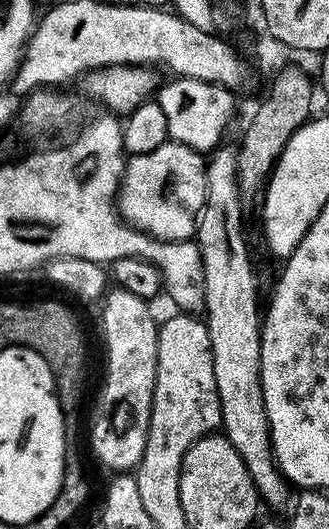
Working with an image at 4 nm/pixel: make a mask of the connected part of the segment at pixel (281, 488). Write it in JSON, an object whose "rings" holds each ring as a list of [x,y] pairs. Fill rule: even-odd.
{"rings":[[[219,147],[213,150],[206,167],[206,205],[198,219],[196,240],[202,252],[202,274],[206,307],[204,320],[210,336],[210,354],[216,375],[218,398],[222,408],[222,424],[225,437],[236,447],[240,459],[248,467],[254,486],[258,488],[259,498],[270,505],[282,505],[286,501],[288,482],[278,471],[270,452],[270,426],[266,424],[266,412],[262,399],[262,379],[264,365],[264,337],[260,332],[260,305],[256,297],[257,281],[254,269],[250,266],[250,253],[246,250],[246,237],[242,234],[242,204],[238,188],[238,151],[237,148]]]}

